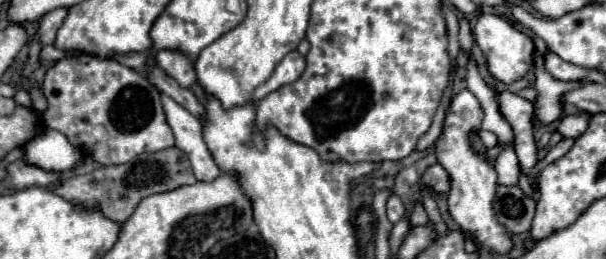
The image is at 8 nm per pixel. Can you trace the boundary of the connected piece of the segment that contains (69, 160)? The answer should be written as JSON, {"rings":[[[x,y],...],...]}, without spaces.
{"rings":[[[45,127],[25,145],[25,161],[29,165],[41,165],[41,169],[57,169],[57,173],[67,173],[81,165],[83,153],[69,143],[63,133]]]}

